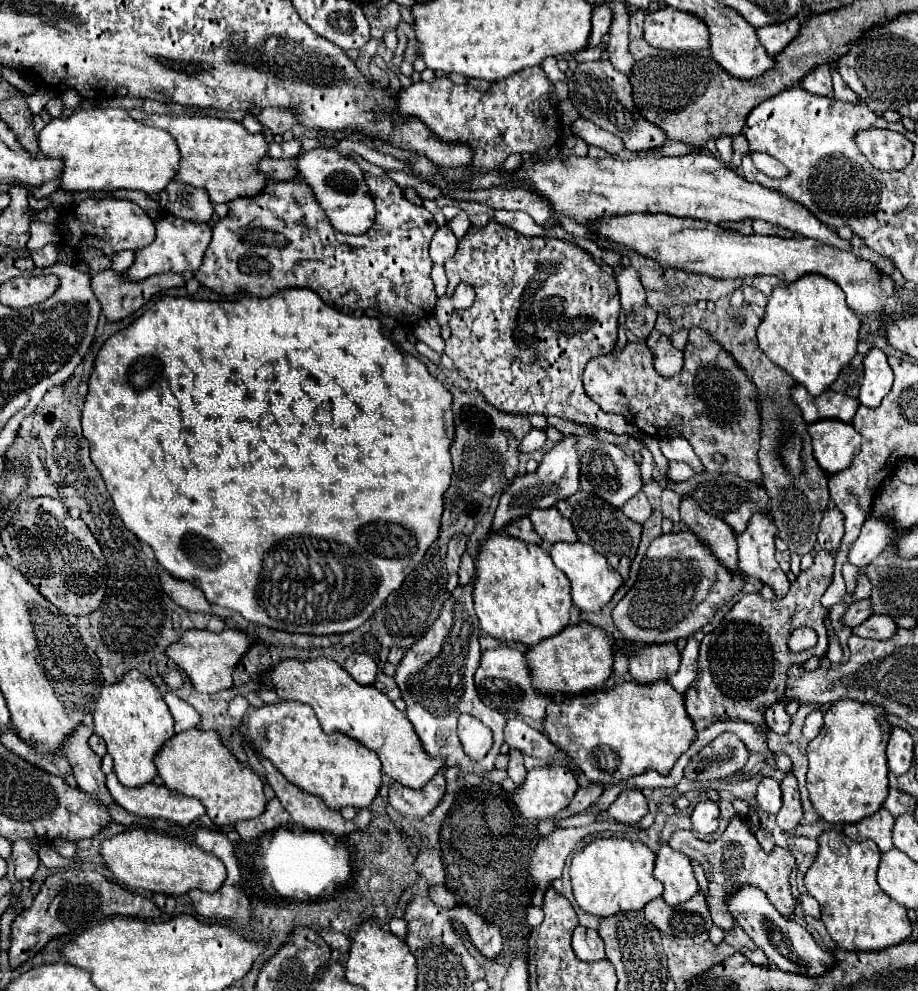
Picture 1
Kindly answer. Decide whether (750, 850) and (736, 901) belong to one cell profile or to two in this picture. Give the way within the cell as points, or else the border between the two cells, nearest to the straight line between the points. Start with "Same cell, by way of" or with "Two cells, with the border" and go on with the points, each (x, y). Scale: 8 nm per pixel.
Two cells, with the border (736, 923), (725, 904), (727, 896), (731, 892), (748, 884), (758, 886), (767, 896)

